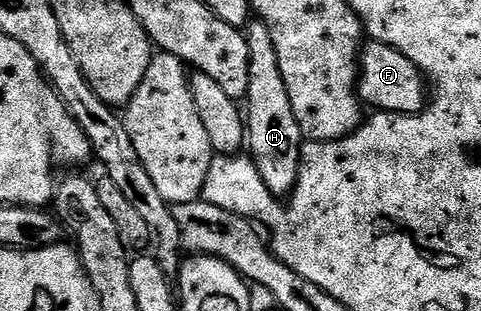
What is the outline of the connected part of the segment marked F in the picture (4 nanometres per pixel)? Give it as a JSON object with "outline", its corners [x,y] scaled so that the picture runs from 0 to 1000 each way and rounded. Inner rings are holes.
{"outline":[[[763,135],[751,158],[744,312],[763,347],[813,370],[867,370],[890,331],[890,257],[840,170],[796,138]]]}

